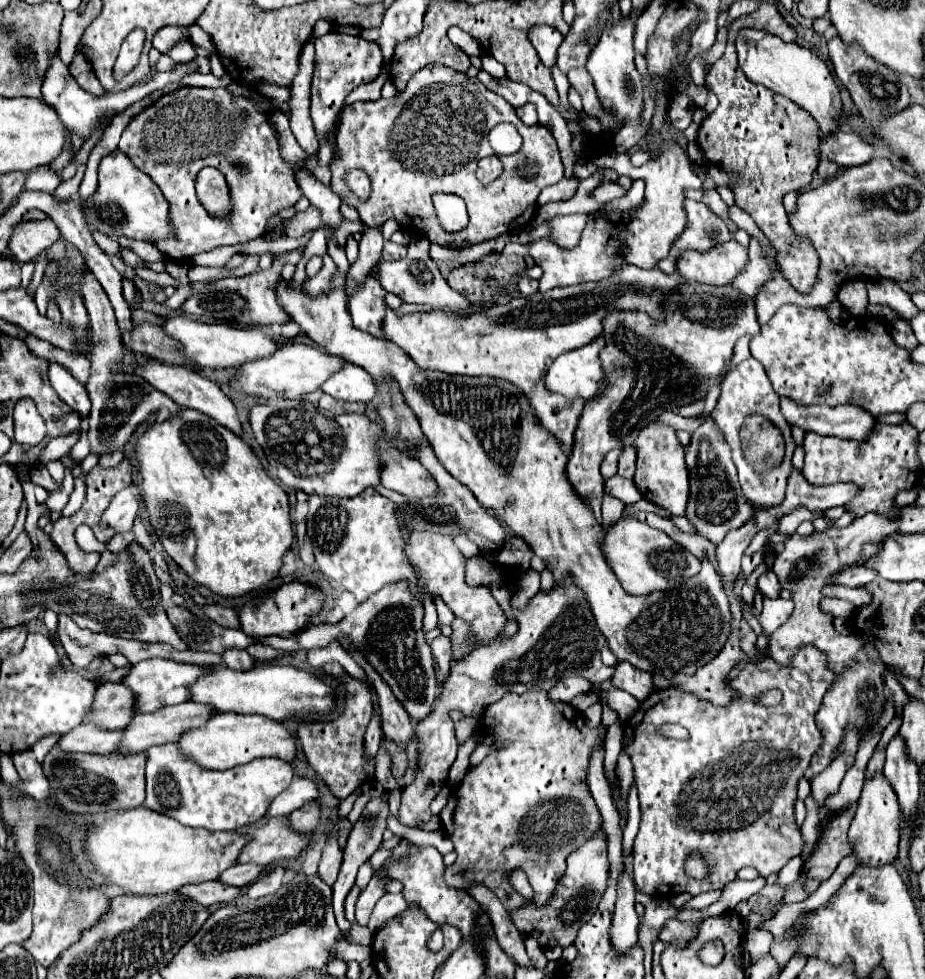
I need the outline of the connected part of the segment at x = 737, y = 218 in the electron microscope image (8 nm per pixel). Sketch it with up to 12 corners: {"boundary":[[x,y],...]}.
{"boundary":[[736,206],[728,208],[730,218],[738,228],[746,230],[750,236],[760,238],[768,248],[768,256],[776,260],[764,234],[744,210]]}

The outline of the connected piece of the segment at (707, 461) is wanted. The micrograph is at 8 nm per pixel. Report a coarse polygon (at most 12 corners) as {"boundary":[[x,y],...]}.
{"boundary":[[720,428],[692,434],[686,518],[718,544],[752,518]]}

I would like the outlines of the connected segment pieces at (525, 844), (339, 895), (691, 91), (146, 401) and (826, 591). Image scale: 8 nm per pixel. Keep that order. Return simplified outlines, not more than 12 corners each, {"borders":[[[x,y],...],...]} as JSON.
{"borders":[[[546,692],[488,706],[492,750],[442,814],[448,886],[546,904],[602,820],[598,730]],[[372,798],[352,824],[332,904],[340,930],[348,930],[344,898],[366,860],[377,869],[391,850],[378,850],[388,802]],[[688,86],[688,96],[694,106],[706,104],[706,88]],[[82,272],[94,348],[90,450],[108,454],[170,402],[144,378],[112,372],[124,346],[110,300]],[[826,586],[825,597],[847,600],[856,607],[868,604],[863,587]]]}

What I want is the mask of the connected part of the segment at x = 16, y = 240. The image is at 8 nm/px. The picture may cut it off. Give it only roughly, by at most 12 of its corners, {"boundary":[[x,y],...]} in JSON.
{"boundary":[[50,218],[20,222],[10,250],[20,262],[36,260],[58,240]]}

